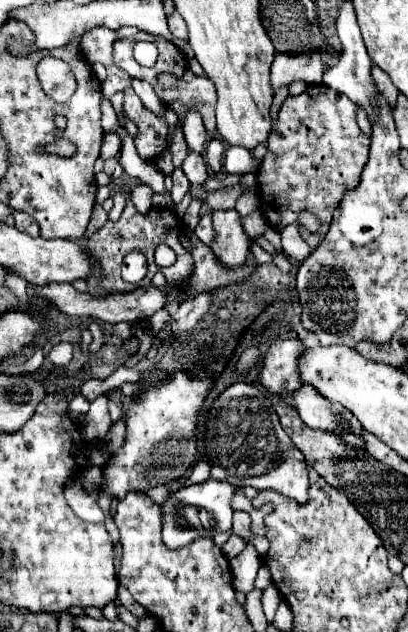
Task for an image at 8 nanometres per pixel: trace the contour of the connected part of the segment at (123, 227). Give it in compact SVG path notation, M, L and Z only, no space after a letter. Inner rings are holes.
M129 199L129 201L127 201L127 207L125 207L125 211L123 211L123 215L121 215L121 219L119 219L119 221L107 221L107 223L105 223L97 233L93 233L91 239L89 239L89 253L91 253L91 257L101 265L101 273L103 273L101 285L105 287L105 291L107 291L107 293L111 293L111 291L129 293L129 291L133 291L133 289L139 287L139 285L151 283L151 279L153 279L153 275L155 275L157 271L163 271L163 273L165 273L165 279L167 279L169 283L181 283L181 281L185 281L185 279L191 275L191 271L193 271L193 259L191 259L189 251L185 251L185 249L181 247L179 235L181 235L181 229L179 229L179 227L173 227L173 211L167 211L167 209L151 209L147 215L139 215L137 209L133 207L131 199ZM159 243L169 245L169 247L177 253L175 265L165 267L165 269L157 267L157 263L155 263L155 259L153 259L153 251L155 251L155 247L157 247ZM133 249L145 253L147 265L149 265L149 273L147 273L145 279L143 279L141 283L137 283L137 285L125 283L125 281L121 279L121 261L123 261L123 257L125 257L129 251L133 251Z

